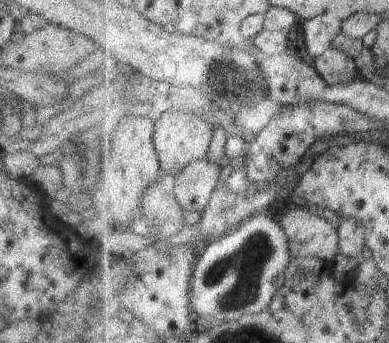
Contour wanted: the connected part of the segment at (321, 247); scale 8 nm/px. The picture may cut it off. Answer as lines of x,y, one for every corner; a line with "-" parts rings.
293,206
282,218
295,257
321,257
334,261
339,254
340,231
332,221

